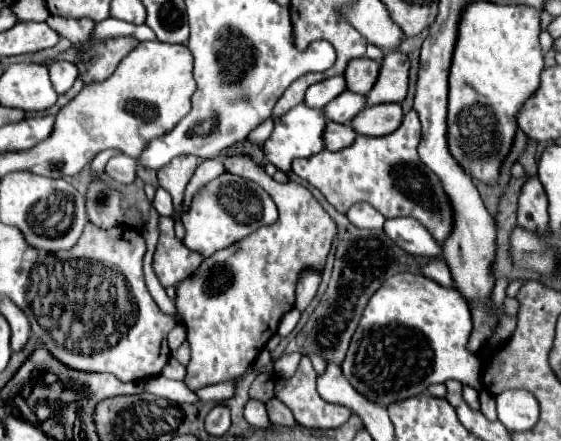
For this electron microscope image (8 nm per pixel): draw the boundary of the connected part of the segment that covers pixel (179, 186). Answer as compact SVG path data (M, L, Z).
M177 156L173 158L173 162L158 170L157 179L161 188L165 188L171 198L173 198L173 220L179 216L181 208L183 208L183 196L185 196L185 188L195 172L199 164L197 156Z

